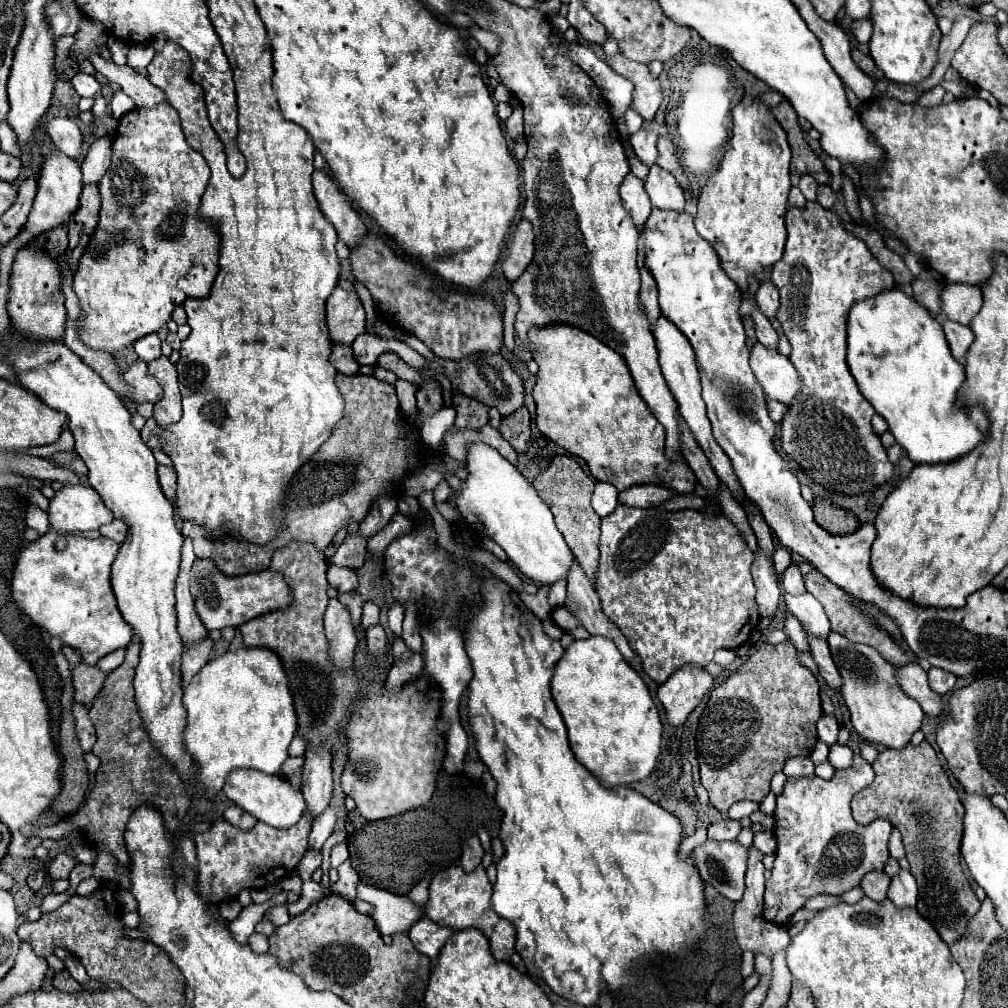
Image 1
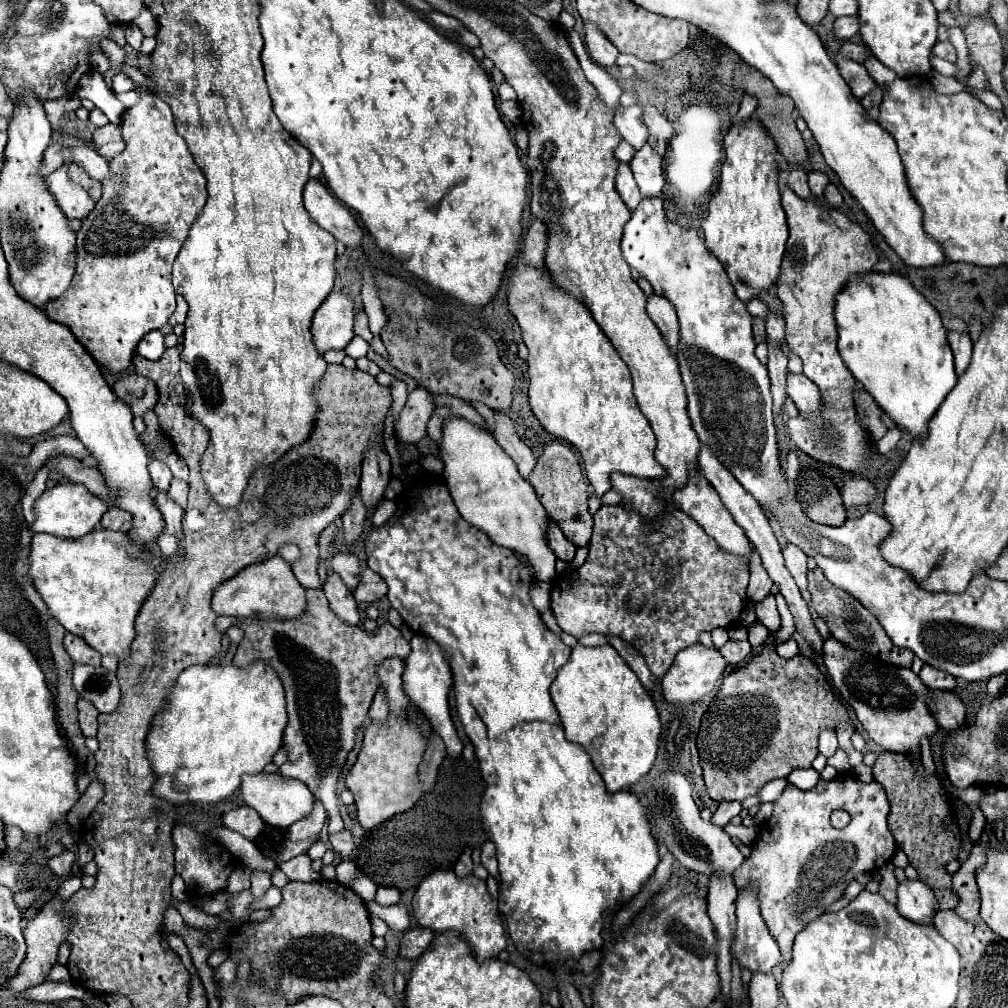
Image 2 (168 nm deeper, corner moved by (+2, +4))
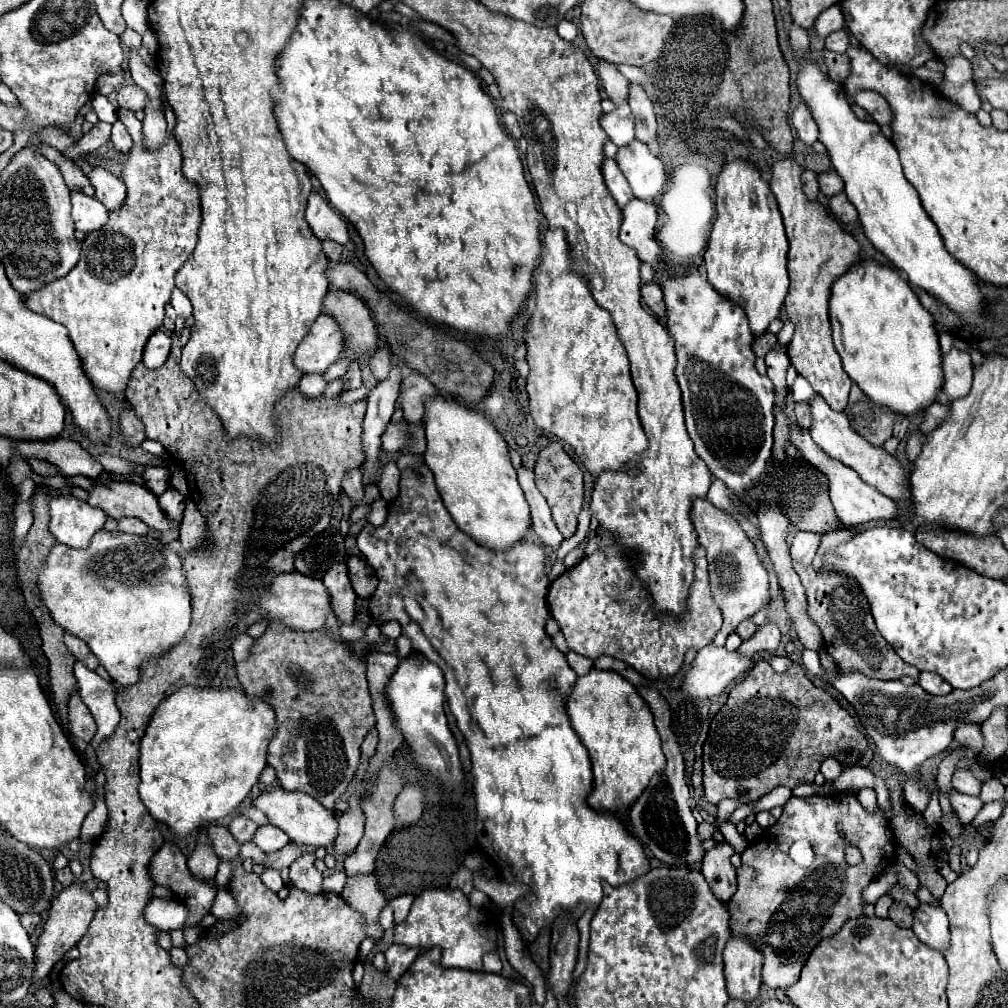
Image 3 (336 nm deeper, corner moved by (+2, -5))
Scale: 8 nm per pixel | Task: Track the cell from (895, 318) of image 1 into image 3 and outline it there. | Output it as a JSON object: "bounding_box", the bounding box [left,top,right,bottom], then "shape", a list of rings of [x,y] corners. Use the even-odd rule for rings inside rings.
{"bounding_box":[830,259,942,415],"shape":[[[870,259],[860,261],[840,275],[830,289],[830,323],[834,347],[842,357],[844,371],[874,403],[902,415],[912,415],[936,401],[936,393],[942,387],[942,355],[934,319],[896,269]]]}

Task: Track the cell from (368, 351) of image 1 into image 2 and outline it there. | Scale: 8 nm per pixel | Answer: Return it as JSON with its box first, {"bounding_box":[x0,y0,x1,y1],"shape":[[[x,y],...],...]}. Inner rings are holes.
{"bounding_box":[344,336,368,358],"shape":[[[354,336],[354,340],[344,348],[344,352],[348,354],[348,356],[352,356],[352,358],[362,358],[362,356],[366,356],[366,352],[368,352],[368,342],[364,340],[364,338],[360,338],[360,336]]]}

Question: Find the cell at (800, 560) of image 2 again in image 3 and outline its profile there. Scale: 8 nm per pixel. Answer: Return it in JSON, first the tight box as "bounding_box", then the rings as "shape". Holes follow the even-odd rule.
{"bounding_box":[790,531,820,563],"shape":[[[800,531],[794,539],[792,539],[792,545],[790,545],[790,555],[792,559],[800,561],[800,563],[812,563],[816,551],[818,551],[818,545],[820,545],[820,533],[804,533]]]}

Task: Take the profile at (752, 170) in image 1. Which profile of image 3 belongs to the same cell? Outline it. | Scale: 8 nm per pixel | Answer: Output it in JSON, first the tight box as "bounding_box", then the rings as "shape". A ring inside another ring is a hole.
{"bounding_box":[704,159,788,337],"shape":[[[734,159],[732,163],[726,163],[716,179],[716,221],[712,225],[708,251],[704,253],[704,267],[708,273],[708,283],[722,297],[734,301],[746,311],[750,321],[750,331],[754,337],[766,333],[768,325],[780,315],[784,297],[788,293],[786,253],[788,253],[788,239],[784,233],[782,215],[778,211],[778,203],[768,183],[760,177],[760,171],[746,161]]]}

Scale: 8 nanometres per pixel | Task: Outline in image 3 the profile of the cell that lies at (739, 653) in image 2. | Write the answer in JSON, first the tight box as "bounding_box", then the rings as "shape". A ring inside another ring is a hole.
{"bounding_box":[738,623,780,657],"shape":[[[770,623],[770,631],[766,631],[766,629],[768,629],[768,625],[760,627],[754,637],[750,637],[748,641],[744,641],[740,645],[738,653],[746,655],[746,657],[752,657],[756,651],[762,651],[762,649],[768,653],[776,653],[776,649],[780,645],[780,631],[774,623]]]}

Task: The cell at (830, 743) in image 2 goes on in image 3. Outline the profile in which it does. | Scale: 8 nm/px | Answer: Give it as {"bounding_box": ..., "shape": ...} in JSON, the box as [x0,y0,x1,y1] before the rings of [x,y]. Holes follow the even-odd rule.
{"bounding_box":[820,759,842,781],"shape":[[[826,759],[824,763],[822,763],[822,767],[820,767],[820,771],[822,771],[822,775],[824,775],[824,779],[826,781],[836,781],[838,777],[840,777],[840,771],[842,771],[842,765],[836,761],[836,759]]]}

